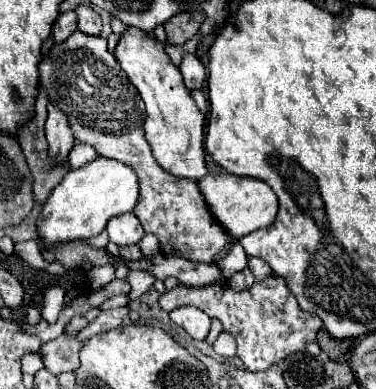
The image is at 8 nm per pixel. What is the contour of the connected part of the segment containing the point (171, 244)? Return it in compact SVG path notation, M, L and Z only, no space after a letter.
M76 31L68 41L54 45L50 55L44 57L38 67L40 87L46 87L48 99L68 115L76 141L92 145L100 157L130 165L138 175L140 197L132 213L140 219L146 233L158 237L162 253L184 257L188 261L212 263L230 237L212 219L196 183L172 177L156 163L142 129L144 103L136 89L132 89L128 77L124 77L116 57L106 49L106 39L88 37Z

